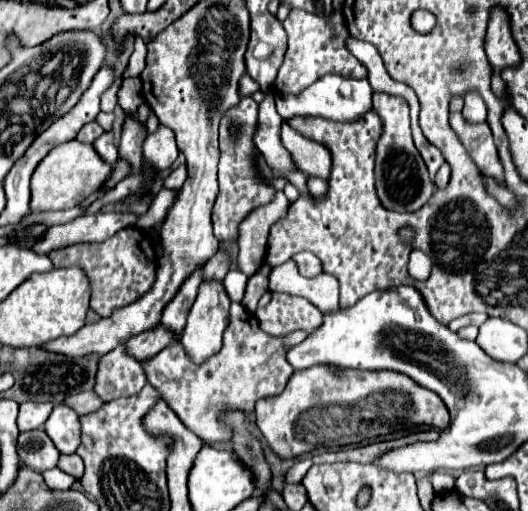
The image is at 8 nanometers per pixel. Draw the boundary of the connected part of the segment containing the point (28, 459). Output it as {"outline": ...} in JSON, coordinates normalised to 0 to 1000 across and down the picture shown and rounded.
{"outline":[[[64,840],[53,847],[38,847],[34,890],[49,914],[80,926],[106,914],[114,883],[102,875],[98,859],[87,851],[83,840]]]}

